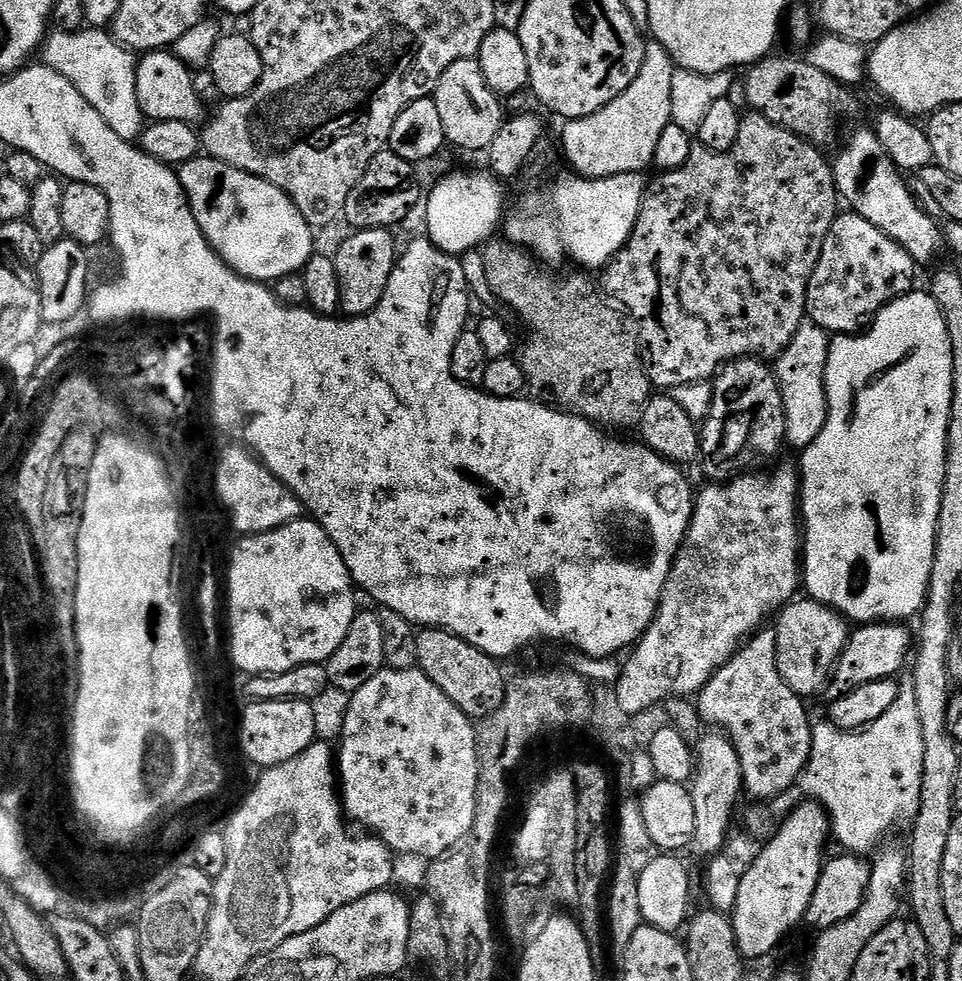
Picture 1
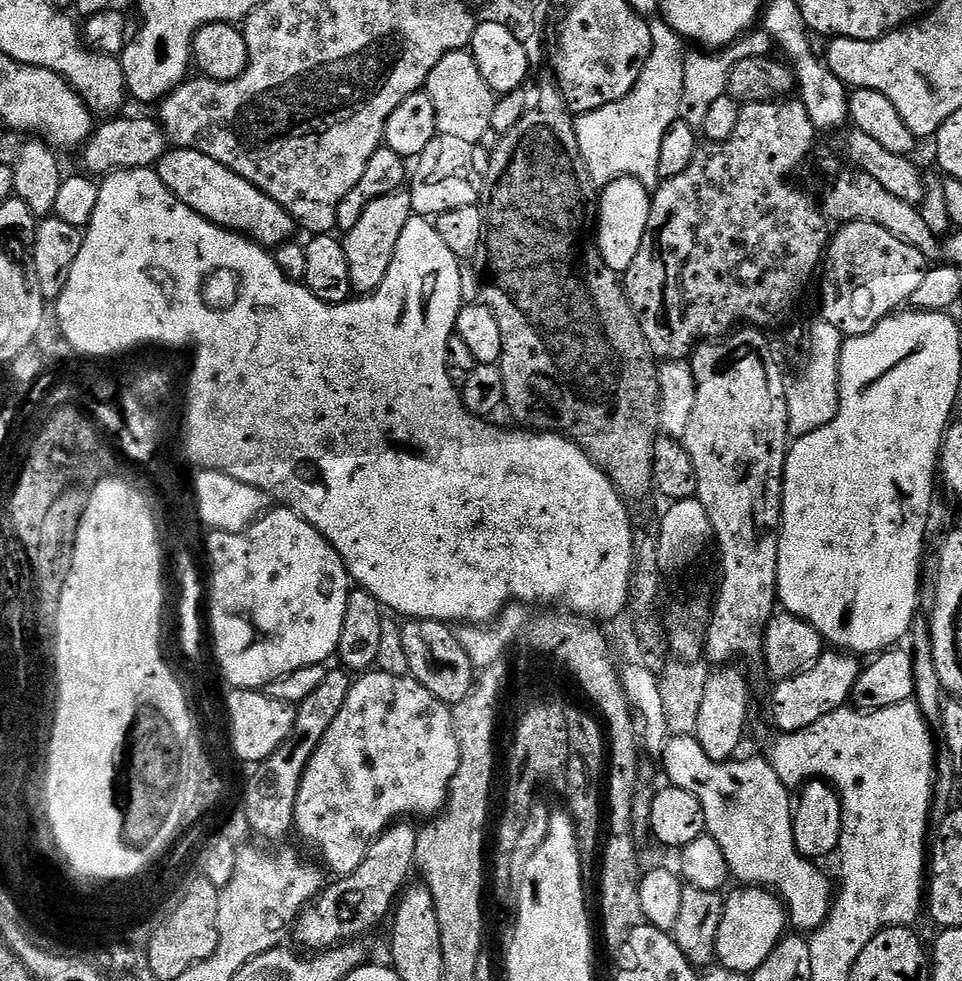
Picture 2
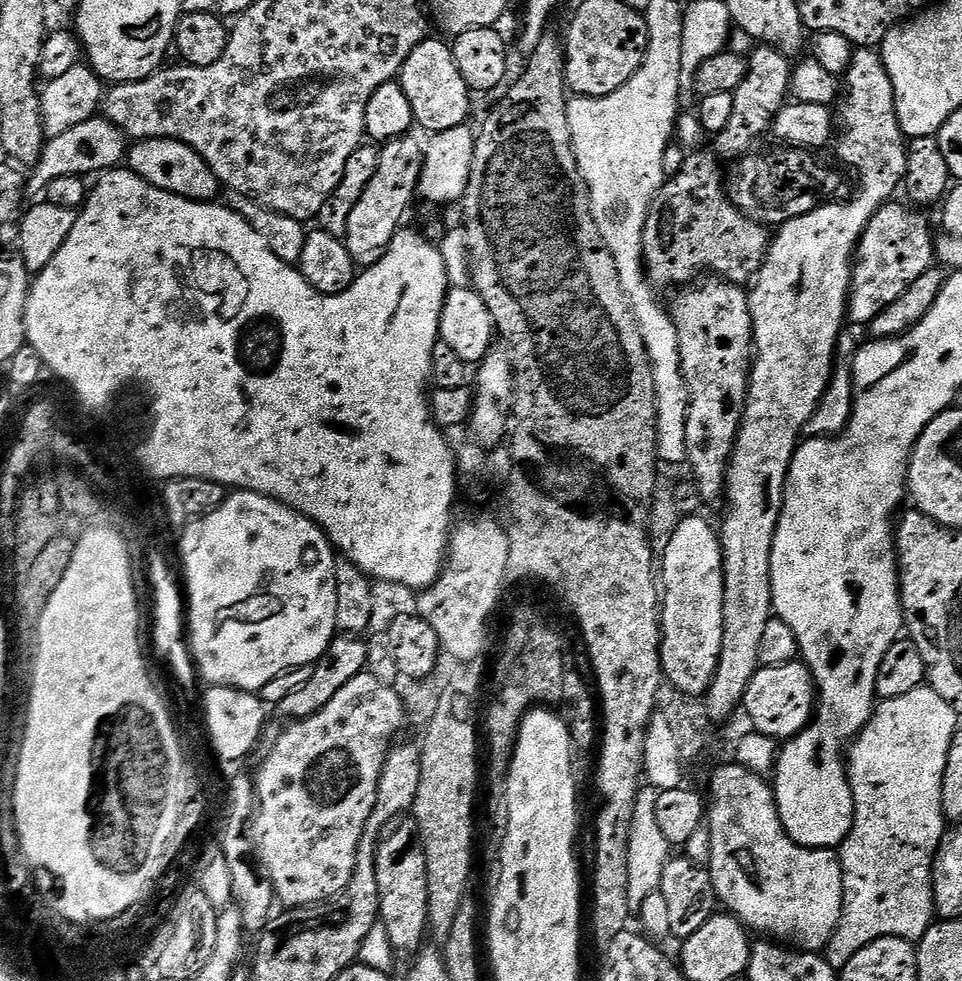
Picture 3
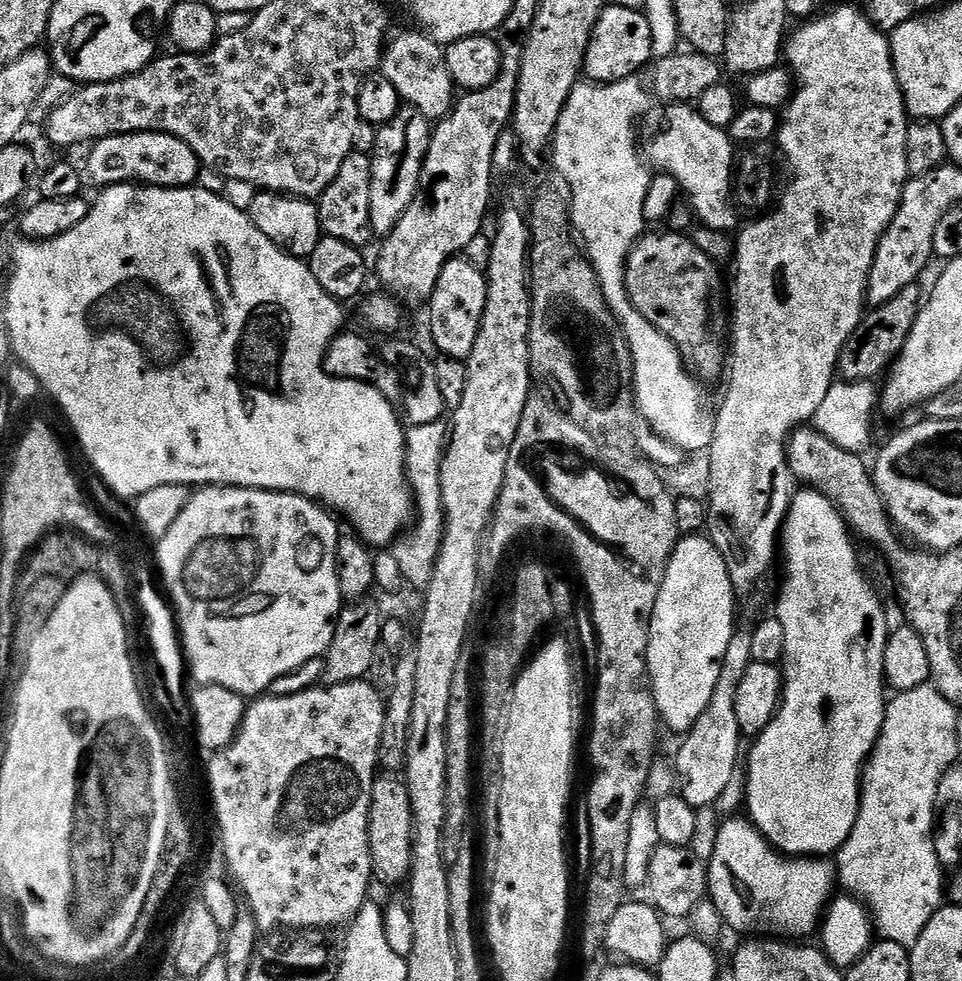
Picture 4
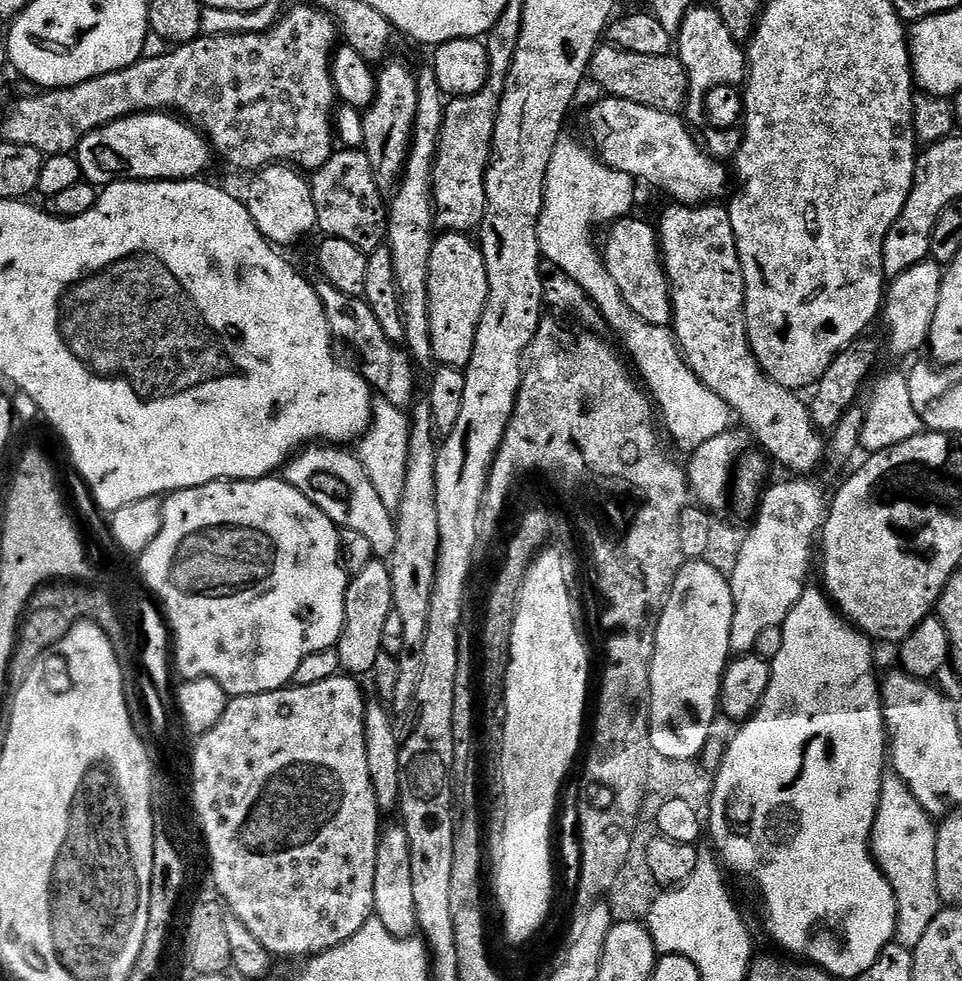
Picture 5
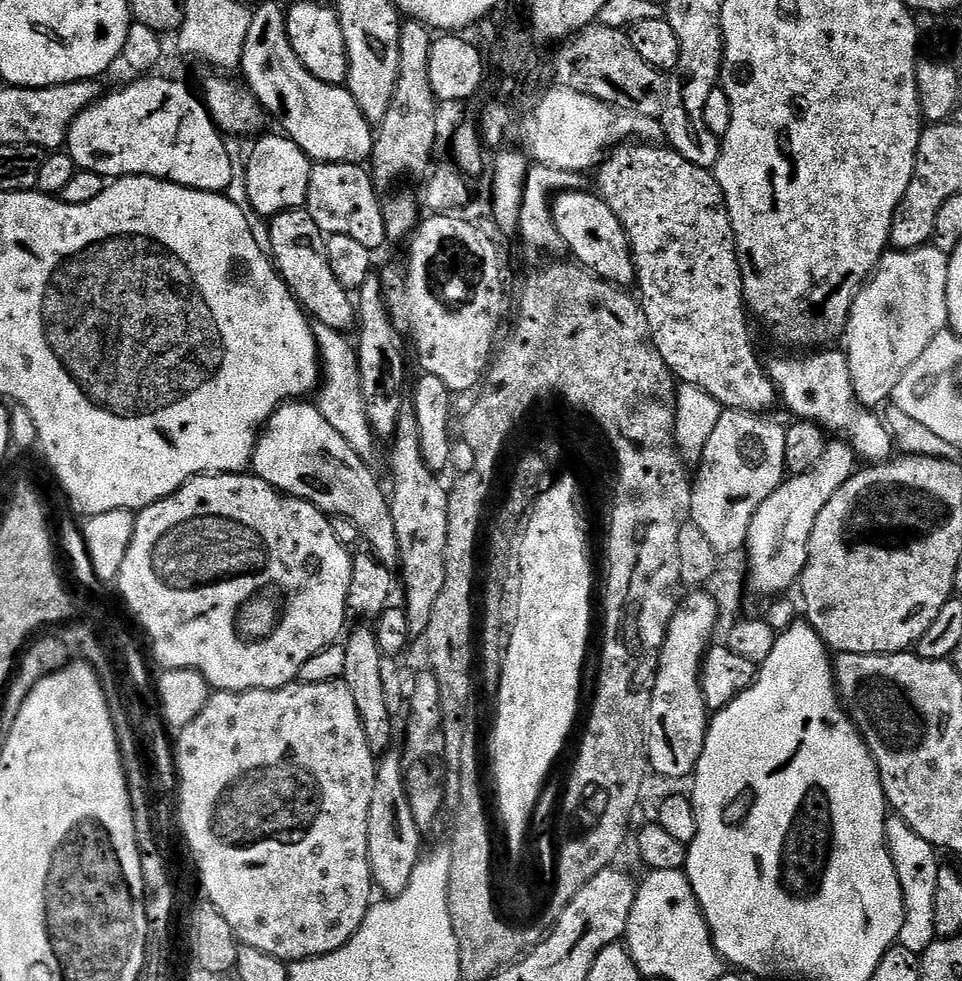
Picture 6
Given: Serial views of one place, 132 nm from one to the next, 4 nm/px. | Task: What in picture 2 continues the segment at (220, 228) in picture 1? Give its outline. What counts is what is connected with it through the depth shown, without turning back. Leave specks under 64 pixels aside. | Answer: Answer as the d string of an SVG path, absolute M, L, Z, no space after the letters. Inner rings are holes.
M173 147L165 153L154 170L183 204L219 228L251 237L269 250L275 250L293 239L294 222L290 214L286 214L286 210L274 202L274 198L262 194L262 190L246 182L246 178L238 178L234 170L226 170L222 162L214 162L214 158L198 150Z

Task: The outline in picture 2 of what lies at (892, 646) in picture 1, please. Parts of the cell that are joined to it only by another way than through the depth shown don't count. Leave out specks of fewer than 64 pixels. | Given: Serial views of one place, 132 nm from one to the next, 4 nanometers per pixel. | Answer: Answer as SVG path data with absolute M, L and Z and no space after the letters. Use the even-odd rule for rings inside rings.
M825 650L805 672L799 672L797 676L791 676L785 680L776 680L773 683L772 693L768 696L768 716L777 729L777 733L797 732L806 730L806 726L814 726L818 718L826 718L834 710L845 707L849 703L854 682L860 676L862 664L855 655L844 650Z

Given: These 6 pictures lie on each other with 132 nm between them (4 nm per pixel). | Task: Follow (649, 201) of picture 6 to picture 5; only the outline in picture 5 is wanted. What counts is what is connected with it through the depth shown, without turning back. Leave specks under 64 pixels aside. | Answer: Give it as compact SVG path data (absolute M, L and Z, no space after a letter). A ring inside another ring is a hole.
M720 202L702 203L695 206L687 204L669 203L669 208L660 216L660 224L658 223L658 243L660 246L660 254L664 261L664 274L668 280L668 295L672 301L672 323L670 325L672 334L676 338L676 345L680 348L680 353L684 355L684 361L687 362L690 370L699 378L710 390L714 390L714 394L718 394L718 398L722 398L722 402L726 402L726 406L731 408L733 413L748 427L748 432L761 444L759 447L773 461L777 460L784 468L789 468L792 474L812 474L812 471L819 466L824 460L824 448L826 452L826 440L823 435L812 424L812 415L805 401L800 401L795 391L790 388L784 388L780 384L774 382L769 376L760 369L760 364L752 356L752 348L748 345L748 331L746 330L746 322L744 321L744 275L742 274L742 262L738 258L738 246L734 238L734 226L728 217L727 207Z

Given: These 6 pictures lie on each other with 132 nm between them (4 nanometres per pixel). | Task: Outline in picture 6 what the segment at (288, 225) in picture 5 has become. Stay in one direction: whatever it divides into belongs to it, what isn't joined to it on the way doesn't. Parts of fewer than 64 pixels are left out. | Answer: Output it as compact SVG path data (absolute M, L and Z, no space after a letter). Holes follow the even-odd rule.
M263 136L255 141L257 144L248 156L248 169L243 169L242 172L251 211L259 216L271 218L284 211L303 209L308 202L313 161L288 136Z

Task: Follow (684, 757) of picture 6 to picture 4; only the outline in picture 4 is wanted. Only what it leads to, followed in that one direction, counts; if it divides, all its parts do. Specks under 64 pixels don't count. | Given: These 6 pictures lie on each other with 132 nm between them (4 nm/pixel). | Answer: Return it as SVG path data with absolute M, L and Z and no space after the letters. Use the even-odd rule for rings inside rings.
M707 535L677 540L668 563L648 635L648 680L659 719L672 732L687 734L714 695L723 656L736 624L736 600L726 562Z

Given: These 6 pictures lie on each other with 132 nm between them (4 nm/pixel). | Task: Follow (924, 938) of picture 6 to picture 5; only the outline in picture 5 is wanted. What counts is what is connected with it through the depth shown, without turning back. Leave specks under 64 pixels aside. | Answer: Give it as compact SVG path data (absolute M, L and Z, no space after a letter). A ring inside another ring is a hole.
M888 774L880 781L880 801L872 827L872 859L887 878L896 899L895 939L904 948L915 949L922 942L930 922L941 912L938 882L934 878L934 850L936 829L933 817L910 794L908 787L895 774Z

